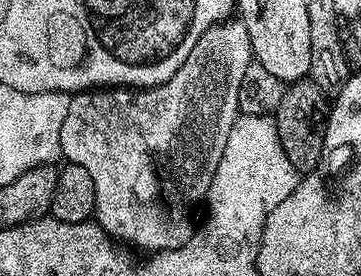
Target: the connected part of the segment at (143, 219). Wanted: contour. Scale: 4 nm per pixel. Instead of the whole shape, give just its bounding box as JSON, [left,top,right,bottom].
[60,18,254,254]

